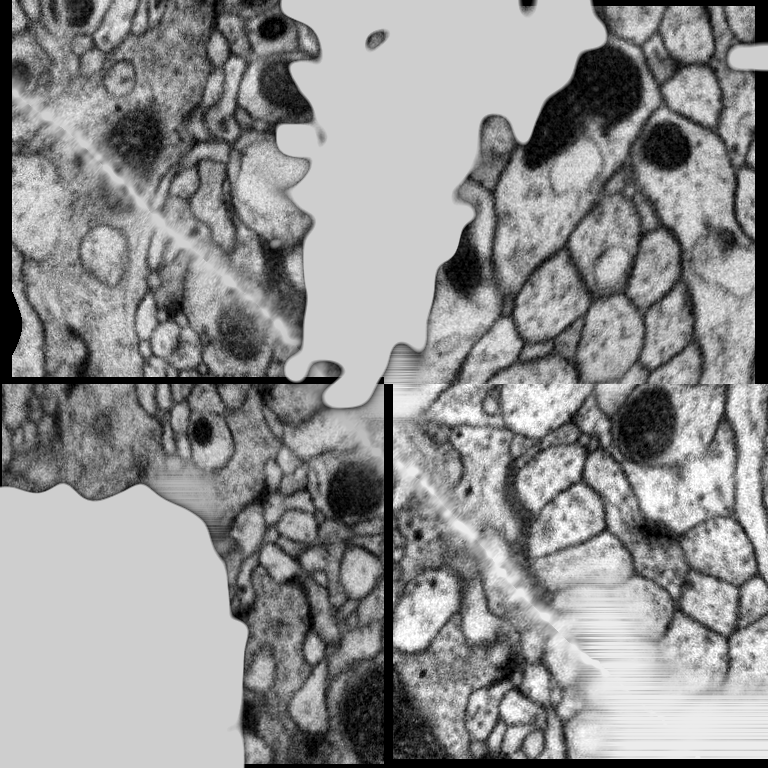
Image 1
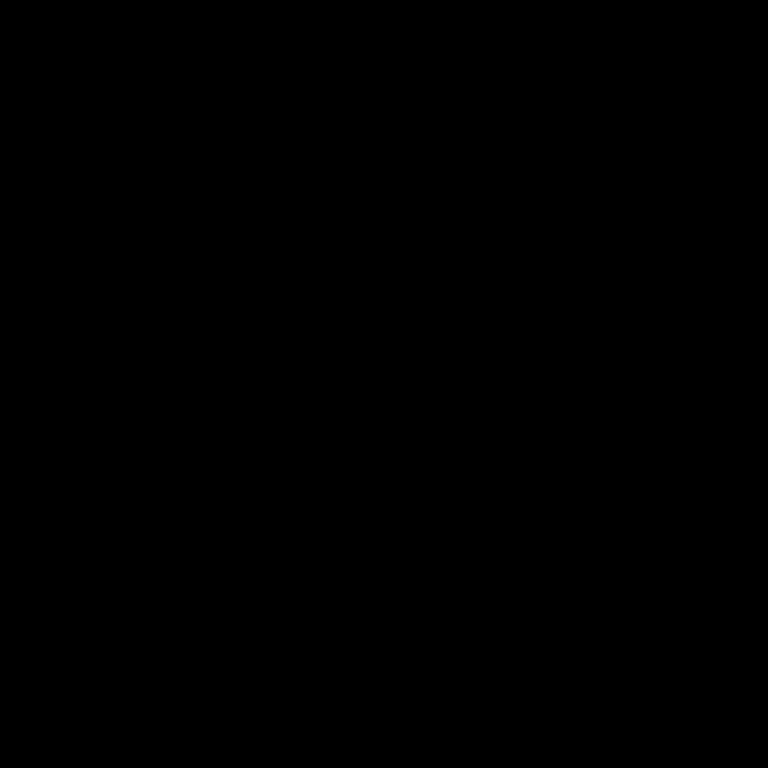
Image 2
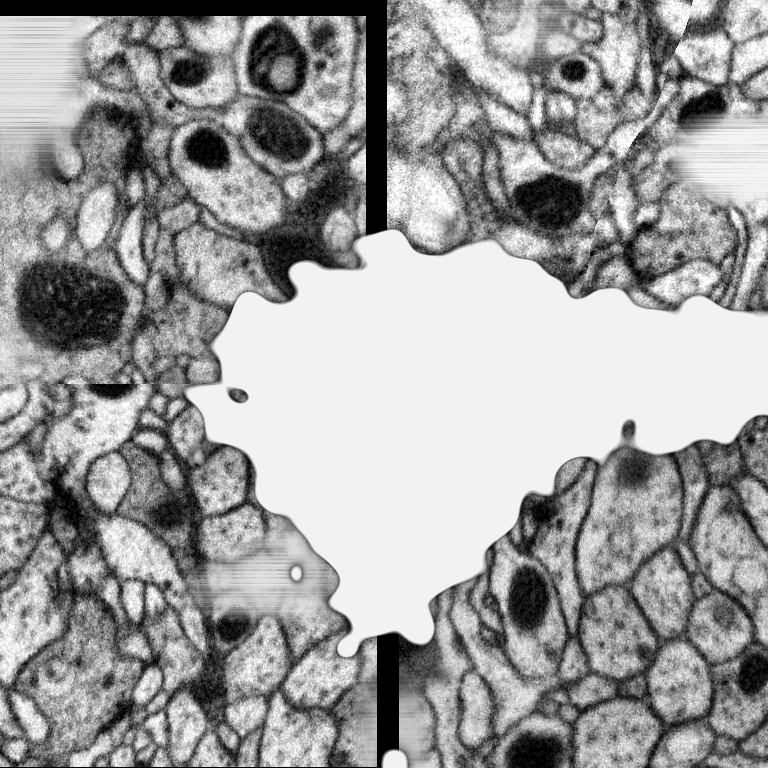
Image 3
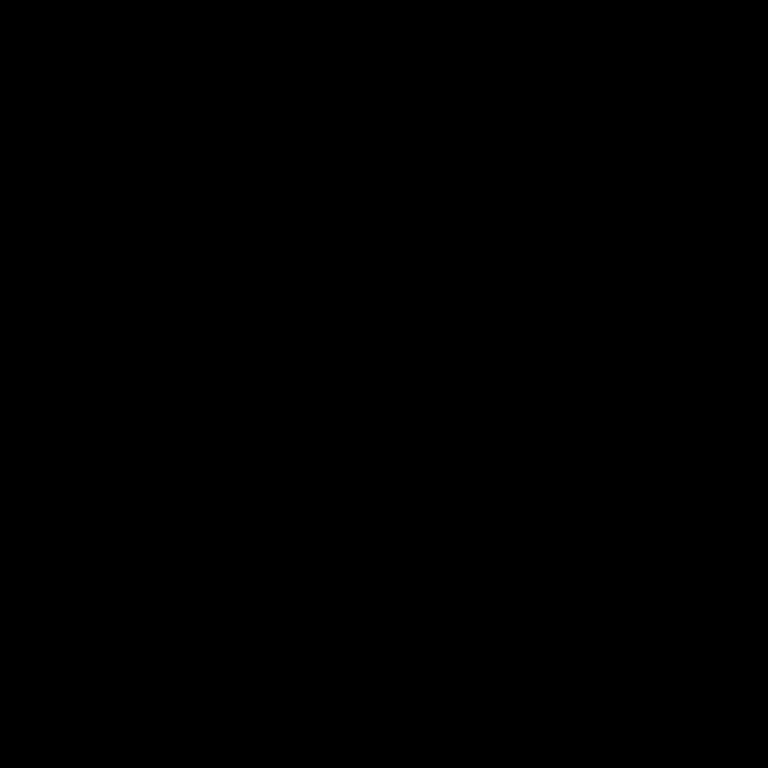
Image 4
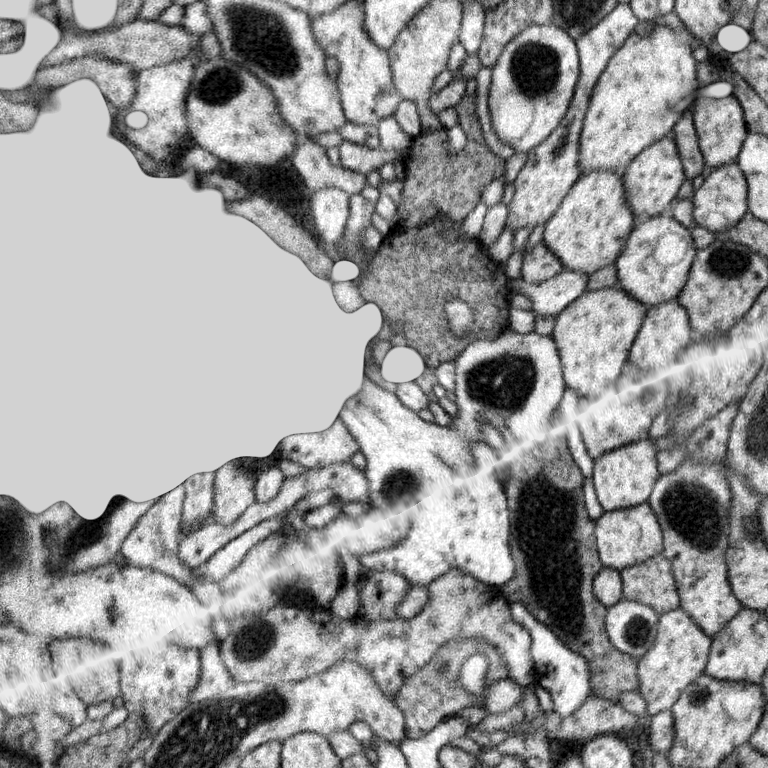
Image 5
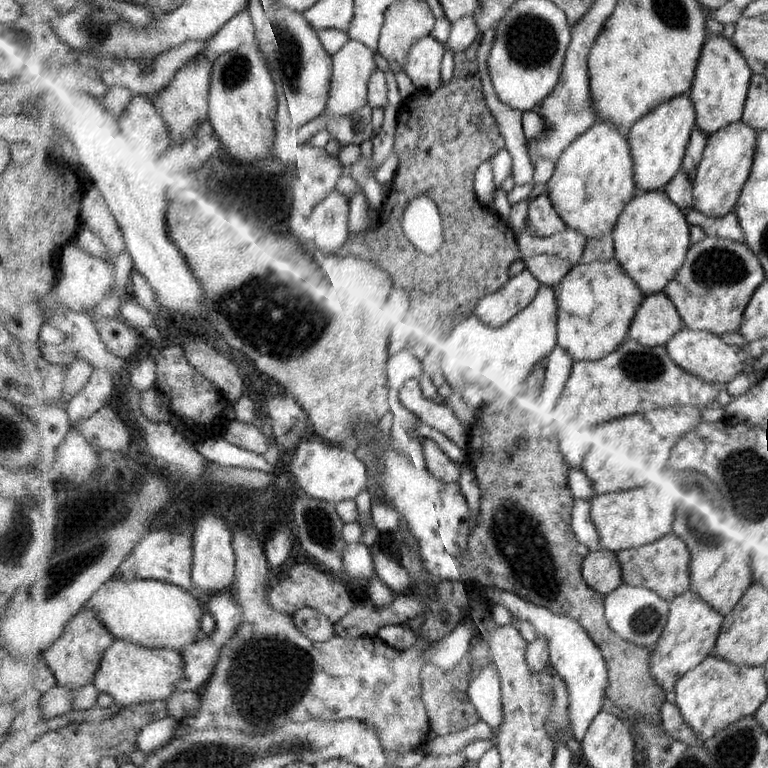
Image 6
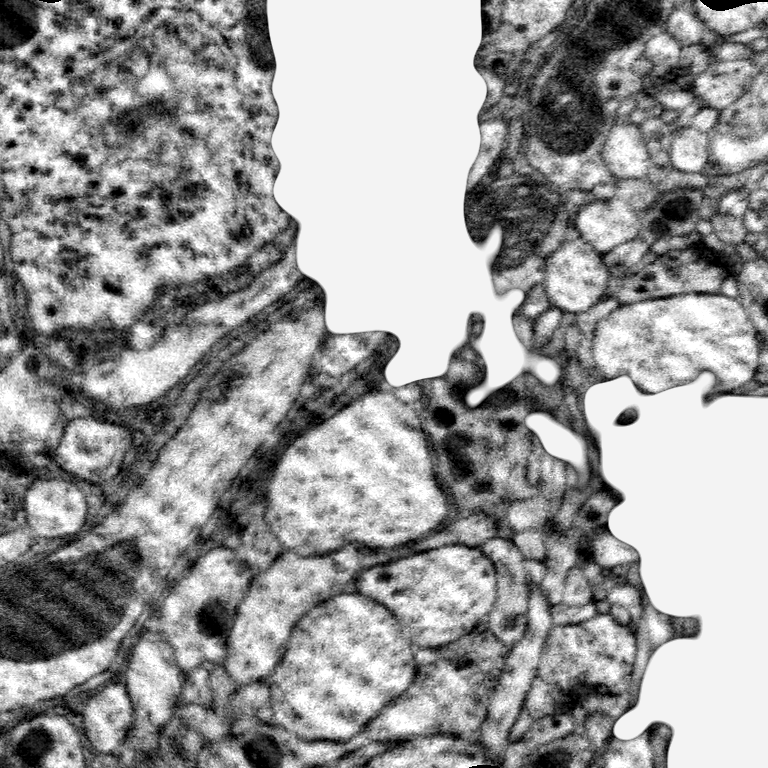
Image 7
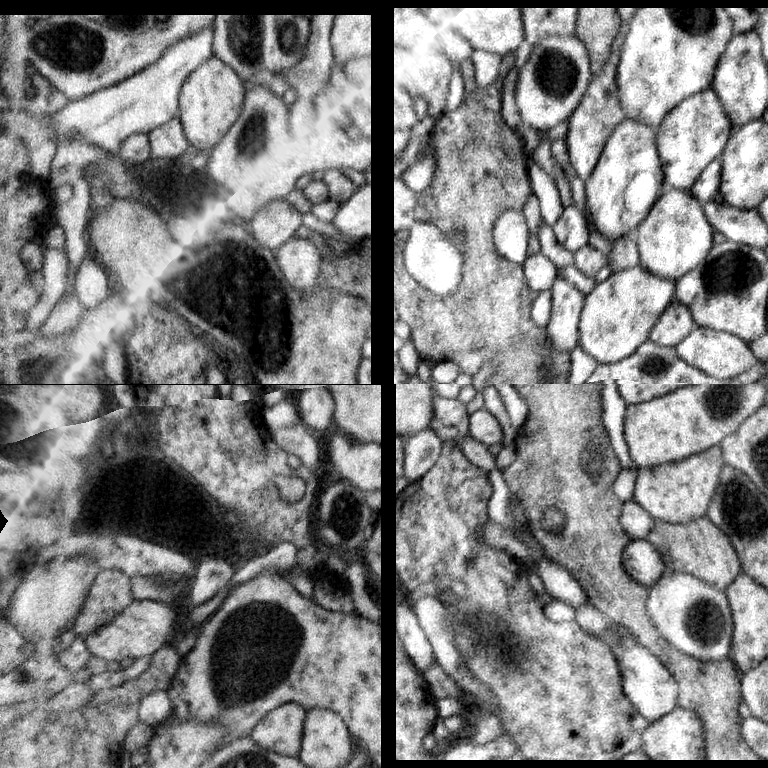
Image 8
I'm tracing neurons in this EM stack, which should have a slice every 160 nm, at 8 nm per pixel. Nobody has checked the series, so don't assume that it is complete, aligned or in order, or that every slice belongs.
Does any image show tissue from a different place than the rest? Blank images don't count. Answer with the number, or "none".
7

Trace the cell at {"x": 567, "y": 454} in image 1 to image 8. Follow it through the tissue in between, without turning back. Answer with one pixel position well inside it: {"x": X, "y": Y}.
{"x": 652, "y": 375}

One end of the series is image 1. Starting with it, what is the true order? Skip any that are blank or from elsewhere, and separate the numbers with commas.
1, 3, 5, 6, 8

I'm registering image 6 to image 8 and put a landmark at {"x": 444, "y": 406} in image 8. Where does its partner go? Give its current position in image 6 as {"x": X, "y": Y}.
{"x": 401, "y": 409}

